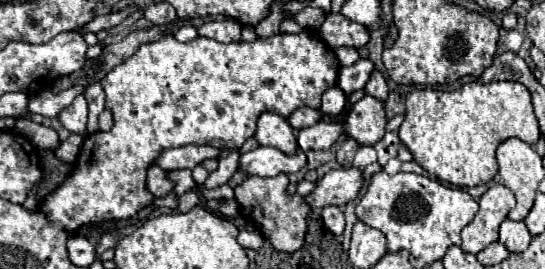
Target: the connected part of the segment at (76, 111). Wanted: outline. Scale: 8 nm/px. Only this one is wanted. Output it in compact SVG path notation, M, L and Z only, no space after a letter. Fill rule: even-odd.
M77 96L72 102L72 108L64 108L58 114L60 124L72 134L86 135L88 121L88 104L85 96Z

